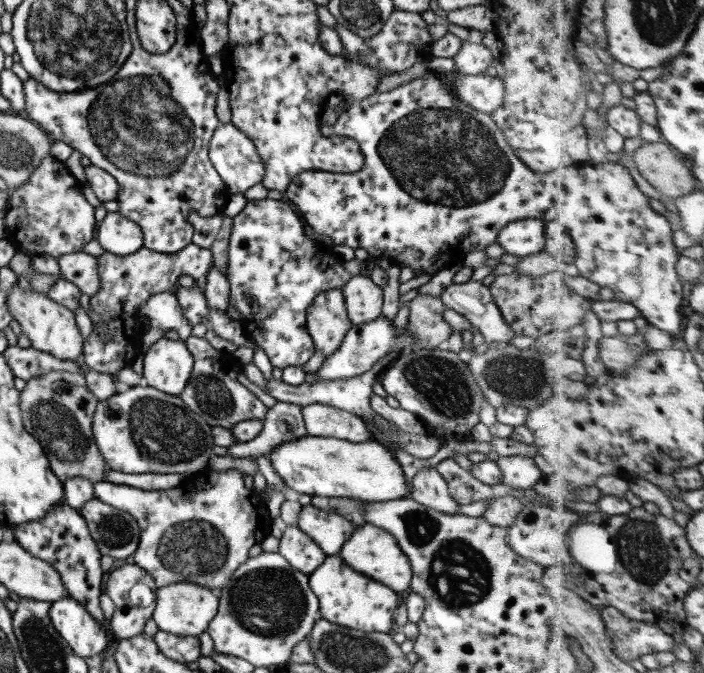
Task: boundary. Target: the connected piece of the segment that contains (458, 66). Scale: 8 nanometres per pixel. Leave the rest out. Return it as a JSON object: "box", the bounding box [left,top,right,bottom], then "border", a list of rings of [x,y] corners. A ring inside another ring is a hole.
{"box":[455,40,492,75],"border":[[[467,40],[461,42],[459,51],[455,53],[455,69],[465,75],[486,75],[486,69],[491,65],[492,55],[483,44],[471,43]]]}

